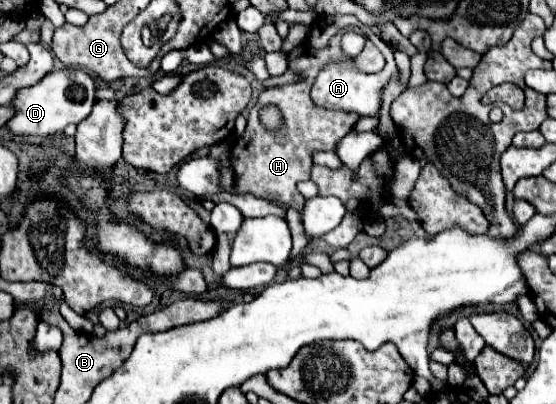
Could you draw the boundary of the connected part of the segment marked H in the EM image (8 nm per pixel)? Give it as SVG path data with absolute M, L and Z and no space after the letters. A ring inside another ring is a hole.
M339 31L327 47L323 49L313 49L311 45L299 45L295 47L289 55L293 55L293 69L305 75L305 81L295 83L295 85L281 85L281 87L271 87L265 89L259 99L257 105L251 109L249 119L247 119L247 129L245 133L239 137L239 141L233 145L231 153L233 153L233 171L235 171L235 189L237 193L253 193L257 197L275 201L281 207L295 207L295 209L303 209L303 195L297 191L297 183L299 181L307 181L311 175L311 167L313 167L313 153L315 151L333 151L335 143L349 133L355 123L359 121L357 113L345 113L345 111L329 111L323 107L317 107L311 97L311 85L315 75L319 73L319 67L323 67L325 63L331 61L339 61L341 59L341 47L339 47L339 39L341 39L343 31ZM263 107L277 107L281 111L281 119L283 125L277 131L267 129L261 119L259 119L259 111Z

